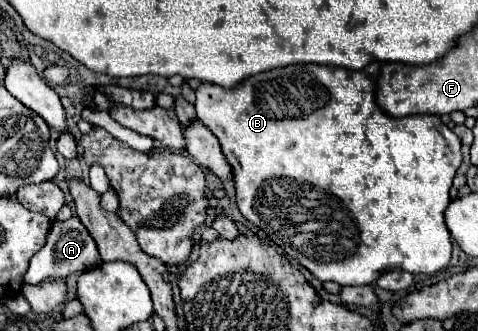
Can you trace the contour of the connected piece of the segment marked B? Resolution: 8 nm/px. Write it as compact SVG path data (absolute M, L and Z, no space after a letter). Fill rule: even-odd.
M299 64L299 66L285 66L285 68L273 68L261 74L255 74L243 82L239 82L233 88L223 88L217 84L201 84L197 88L197 118L219 138L223 154L233 170L233 182L237 190L237 206L241 214L259 226L289 258L305 266L317 280L333 280L341 286L365 286L375 284L375 280L389 270L405 270L411 274L433 274L443 270L449 264L451 258L451 236L443 222L443 212L449 198L449 188L453 184L455 172L461 164L461 142L453 134L449 126L445 126L439 116L411 116L411 118L391 118L387 116L377 104L375 104L375 76L379 74L379 68L367 66L365 70L347 70L337 66L319 66L319 64ZM309 184L313 189L304 189Z

